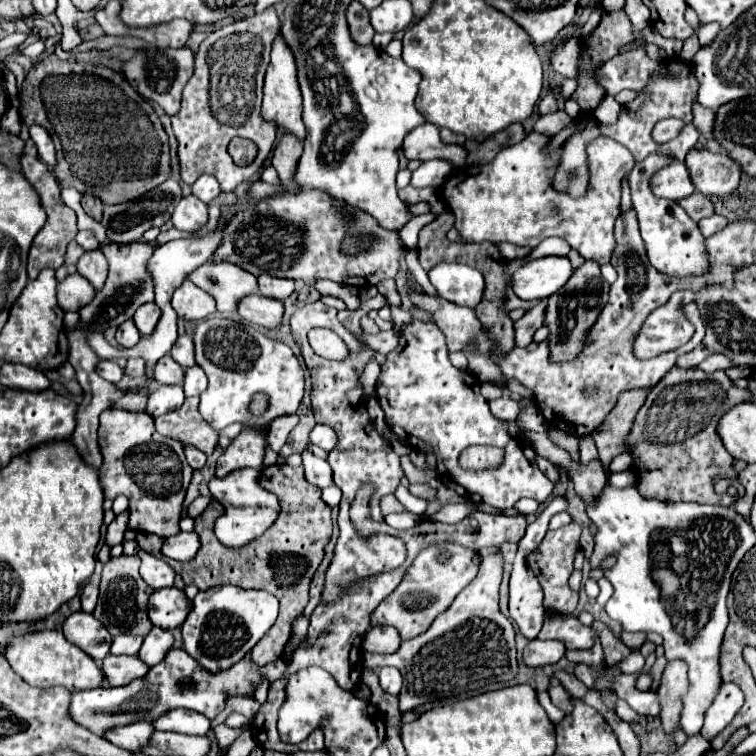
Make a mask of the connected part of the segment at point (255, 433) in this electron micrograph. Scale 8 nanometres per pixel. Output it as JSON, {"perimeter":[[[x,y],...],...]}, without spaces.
{"perimeter":[[[245,425],[243,431],[231,441],[231,445],[217,459],[215,475],[223,477],[235,469],[261,467],[265,457],[265,435],[257,425]]]}

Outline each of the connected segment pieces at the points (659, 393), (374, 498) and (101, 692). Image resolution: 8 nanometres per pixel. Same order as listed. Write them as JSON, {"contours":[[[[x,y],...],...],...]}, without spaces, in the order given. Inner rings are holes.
{"contours":[[[[673,365],[661,381],[651,387],[629,435],[629,445],[635,449],[633,467],[641,497],[731,505],[735,497],[717,495],[711,481],[719,473],[725,473],[731,479],[737,477],[733,473],[733,457],[729,457],[717,435],[717,425],[729,409],[745,401],[753,401],[753,393],[735,387],[725,371],[705,373],[697,367],[683,369]]],[[[321,301],[309,303],[301,309],[297,309],[291,315],[291,333],[295,343],[301,349],[301,355],[305,359],[305,365],[311,373],[311,403],[313,403],[313,413],[315,413],[315,421],[329,425],[331,429],[337,431],[339,437],[339,445],[335,449],[329,451],[329,465],[333,469],[333,481],[335,485],[343,491],[343,501],[351,503],[357,495],[357,491],[371,483],[373,485],[373,495],[371,495],[371,519],[373,521],[383,521],[383,515],[379,511],[379,499],[387,493],[393,493],[399,485],[399,479],[403,475],[403,469],[399,467],[399,457],[393,451],[391,443],[387,439],[383,439],[375,429],[371,427],[371,419],[367,415],[365,409],[365,393],[363,393],[363,385],[361,385],[361,373],[365,369],[365,363],[373,361],[375,351],[369,349],[357,335],[353,335],[349,329],[345,329],[339,321],[337,321],[337,311],[333,307],[321,305]],[[313,327],[327,327],[331,331],[335,331],[349,347],[351,355],[349,359],[337,363],[337,361],[325,361],[323,357],[319,357],[317,353],[313,353],[311,345],[307,343],[307,333]]],[[[169,649],[167,657],[149,669],[149,673],[141,679],[131,681],[125,687],[113,689],[113,687],[99,687],[99,689],[87,689],[79,691],[71,699],[71,717],[89,729],[91,733],[103,735],[103,731],[125,725],[125,723],[135,723],[135,721],[155,721],[161,713],[167,713],[169,709],[183,707],[183,709],[195,709],[197,713],[205,715],[207,719],[215,719],[223,707],[225,707],[225,693],[229,691],[231,695],[241,695],[241,697],[251,697],[251,689],[255,691],[261,683],[263,677],[269,679],[269,683],[281,679],[285,675],[287,663],[285,659],[277,659],[273,663],[267,663],[263,667],[255,665],[253,661],[241,659],[237,665],[209,673],[203,669],[185,649]]]]}

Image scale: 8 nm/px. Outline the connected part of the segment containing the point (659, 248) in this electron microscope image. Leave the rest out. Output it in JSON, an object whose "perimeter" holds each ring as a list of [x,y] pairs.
{"perimeter":[[[647,157],[645,161],[635,163],[629,175],[633,209],[639,219],[639,229],[645,241],[647,259],[653,269],[657,269],[661,275],[671,277],[671,279],[705,277],[711,271],[711,263],[709,263],[709,253],[705,247],[705,235],[701,233],[699,225],[675,201],[657,199],[649,189],[651,173],[665,167],[667,163],[669,163],[667,157]]]}

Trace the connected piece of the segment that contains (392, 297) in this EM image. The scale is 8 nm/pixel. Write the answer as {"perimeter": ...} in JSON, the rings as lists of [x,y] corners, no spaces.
{"perimeter":[[[386,279],[378,283],[377,289],[379,293],[384,295],[389,305],[399,305],[401,303],[401,295],[397,291],[395,279]]]}

